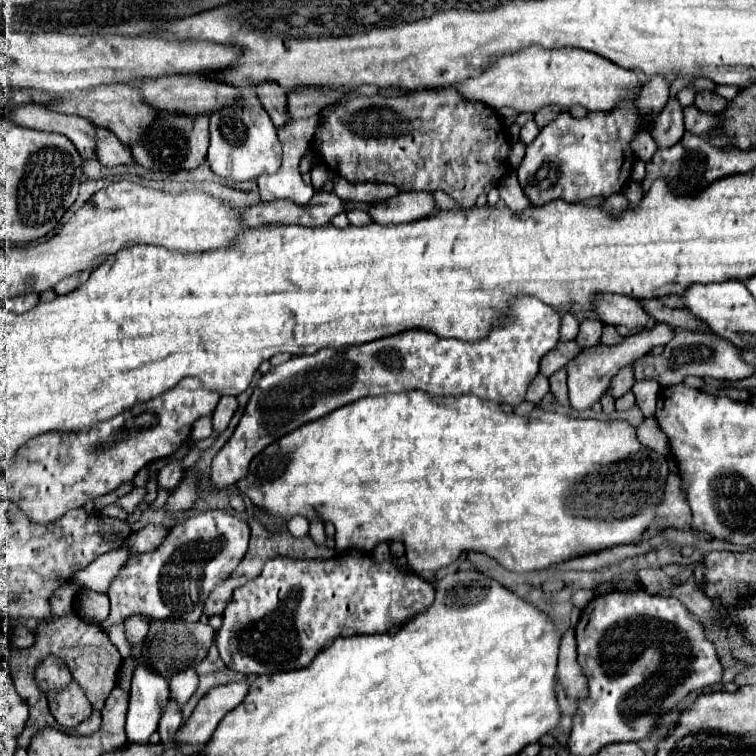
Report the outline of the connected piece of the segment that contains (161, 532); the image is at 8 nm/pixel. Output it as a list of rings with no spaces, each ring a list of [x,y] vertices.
[[[147,525],[141,531],[133,533],[127,539],[127,545],[131,547],[131,553],[145,553],[145,551],[157,549],[165,541],[167,535],[169,535],[169,527],[165,527],[165,525]]]

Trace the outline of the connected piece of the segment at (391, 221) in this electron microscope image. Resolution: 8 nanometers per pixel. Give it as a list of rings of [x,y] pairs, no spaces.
[[[399,193],[383,203],[373,205],[369,215],[381,225],[399,225],[421,221],[437,211],[439,207],[431,193]]]

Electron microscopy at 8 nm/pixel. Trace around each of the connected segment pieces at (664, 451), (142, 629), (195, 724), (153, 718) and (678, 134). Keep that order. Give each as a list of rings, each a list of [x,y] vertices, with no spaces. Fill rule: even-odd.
[[[655,417],[645,419],[639,427],[637,427],[637,437],[643,445],[651,447],[653,451],[661,453],[661,455],[669,455],[669,439],[665,437],[665,433],[659,429]]]
[[[133,615],[133,617],[127,619],[125,627],[127,627],[127,637],[129,637],[131,645],[133,645],[133,657],[139,657],[141,655],[141,643],[143,643],[143,639],[147,635],[149,623],[147,623],[147,619],[143,615]]]
[[[251,679],[239,681],[239,683],[229,683],[229,685],[219,685],[213,687],[195,707],[191,719],[181,725],[181,729],[175,735],[175,743],[207,743],[217,729],[219,721],[233,709],[237,707],[243,697],[247,695],[247,689],[251,685]]]
[[[137,667],[135,673],[133,673],[131,699],[129,699],[129,711],[127,711],[127,727],[125,727],[129,743],[137,743],[137,745],[149,743],[149,737],[157,731],[159,719],[161,719],[167,703],[169,703],[169,683],[167,683],[167,679],[159,677],[157,673],[149,671],[145,667]]]
[[[671,97],[663,111],[657,115],[651,127],[651,135],[657,141],[657,145],[663,147],[673,147],[677,141],[681,141],[685,133],[685,117],[683,117],[683,107],[677,97]]]

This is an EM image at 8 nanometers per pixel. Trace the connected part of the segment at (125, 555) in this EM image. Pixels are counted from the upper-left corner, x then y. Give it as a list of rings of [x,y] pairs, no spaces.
[[[119,547],[113,549],[105,555],[101,555],[99,559],[95,559],[89,567],[85,567],[83,571],[79,571],[77,575],[73,575],[75,581],[79,581],[83,587],[97,591],[97,593],[107,593],[111,579],[117,575],[119,567],[129,559],[129,549],[127,547]]]

